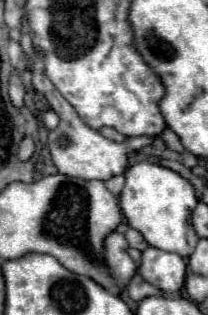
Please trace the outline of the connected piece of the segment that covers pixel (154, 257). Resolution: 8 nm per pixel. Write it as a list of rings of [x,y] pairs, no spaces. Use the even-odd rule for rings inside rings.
[[[147,247],[143,251],[143,263],[139,267],[139,273],[151,285],[167,293],[177,293],[185,283],[185,269],[187,265],[181,255]]]

